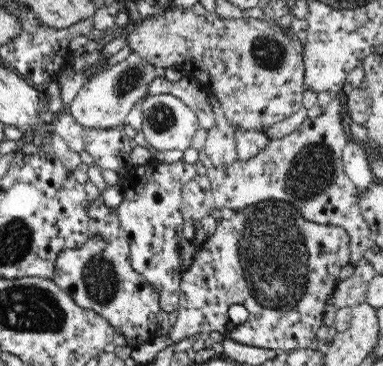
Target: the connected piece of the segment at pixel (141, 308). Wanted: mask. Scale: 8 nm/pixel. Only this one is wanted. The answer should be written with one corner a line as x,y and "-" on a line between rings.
99,195
91,200
87,213
89,214
89,239
80,248
65,248
56,256
52,280
69,294
78,306
97,312
116,330
116,333
124,334
130,347
148,343
157,334
156,314
160,312
158,294
154,291
154,287
146,283
142,275
134,271
130,265
129,244
122,233
117,209
108,207

